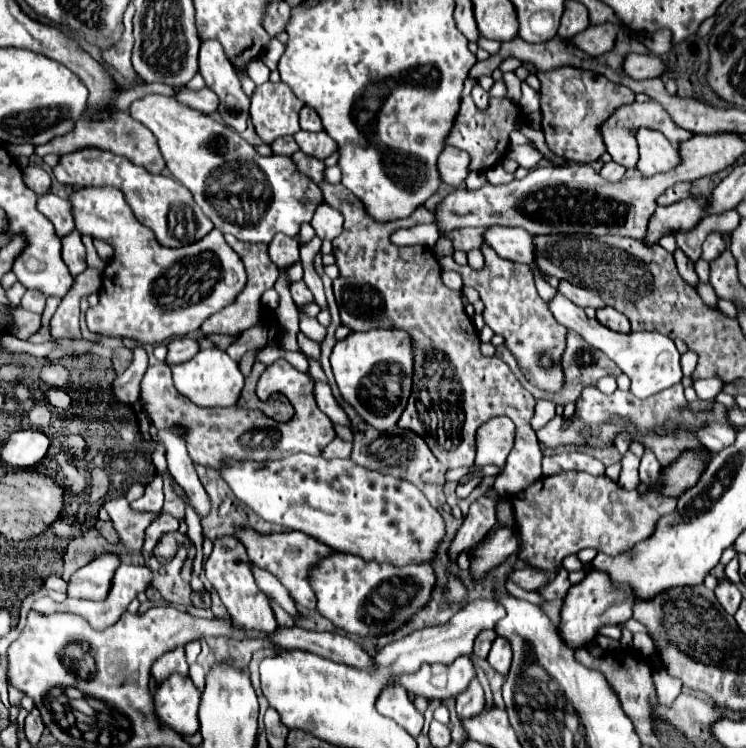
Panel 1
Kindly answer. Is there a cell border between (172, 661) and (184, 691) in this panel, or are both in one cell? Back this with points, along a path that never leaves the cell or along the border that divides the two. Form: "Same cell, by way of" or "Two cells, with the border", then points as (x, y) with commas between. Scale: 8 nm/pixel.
Two cells, with the border (157, 682), (163, 681), (166, 677), (169, 677), (172, 673), (175, 672), (180, 673), (180, 675), (183, 676), (189, 676)

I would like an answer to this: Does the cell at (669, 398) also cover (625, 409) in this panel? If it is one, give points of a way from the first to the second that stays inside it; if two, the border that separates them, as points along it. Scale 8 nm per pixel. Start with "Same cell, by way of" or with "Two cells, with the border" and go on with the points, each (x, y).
Same cell, by way of (652, 422)

